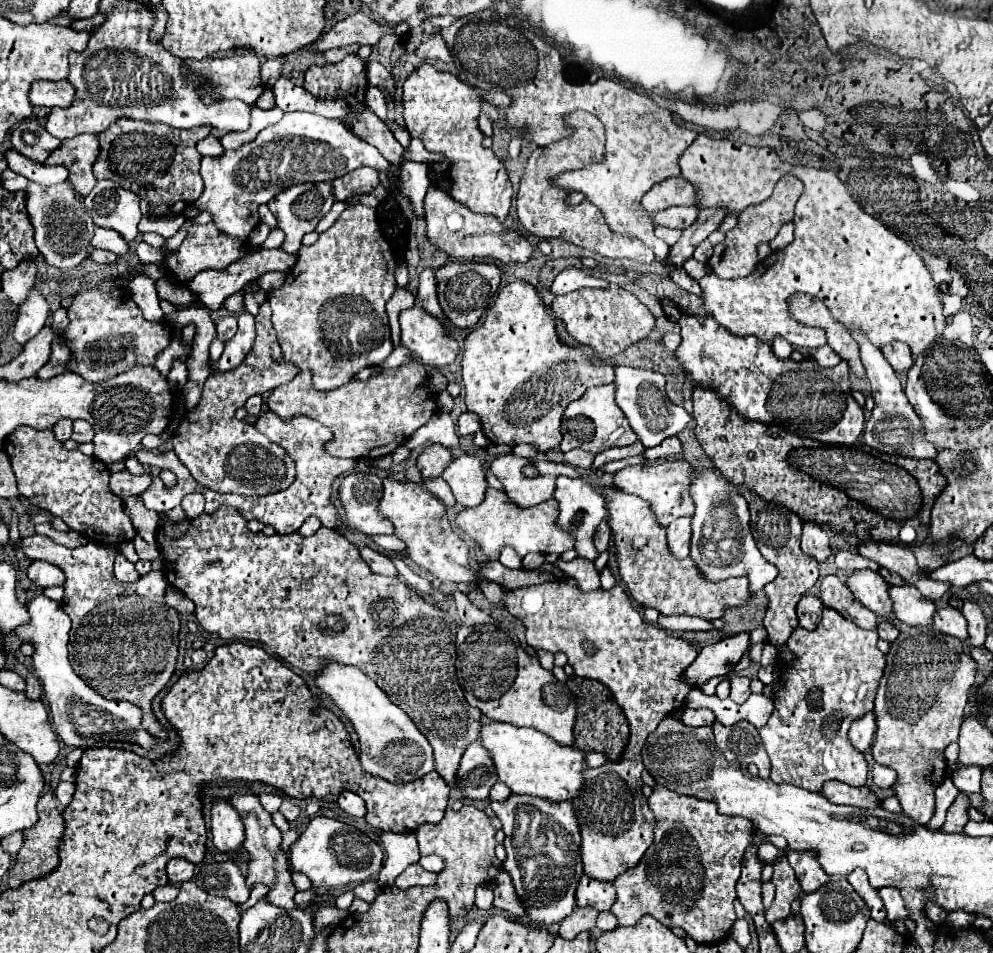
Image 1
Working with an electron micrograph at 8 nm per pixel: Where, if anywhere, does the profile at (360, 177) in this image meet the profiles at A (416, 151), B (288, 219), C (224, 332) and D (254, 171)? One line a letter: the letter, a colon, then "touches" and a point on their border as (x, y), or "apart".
A: apart
B: touches (331, 191)
C: apart
D: touches (356, 169)

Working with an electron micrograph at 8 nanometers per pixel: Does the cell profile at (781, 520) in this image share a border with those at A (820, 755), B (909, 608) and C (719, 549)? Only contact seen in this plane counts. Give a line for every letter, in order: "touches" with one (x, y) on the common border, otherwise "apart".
A: touches (790, 633)
B: apart
C: touches (756, 543)

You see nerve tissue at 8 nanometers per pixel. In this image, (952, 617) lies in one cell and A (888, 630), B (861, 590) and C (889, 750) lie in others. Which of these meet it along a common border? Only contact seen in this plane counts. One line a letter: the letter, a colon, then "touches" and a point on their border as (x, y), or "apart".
A: apart
B: apart
C: touches (947, 634)

